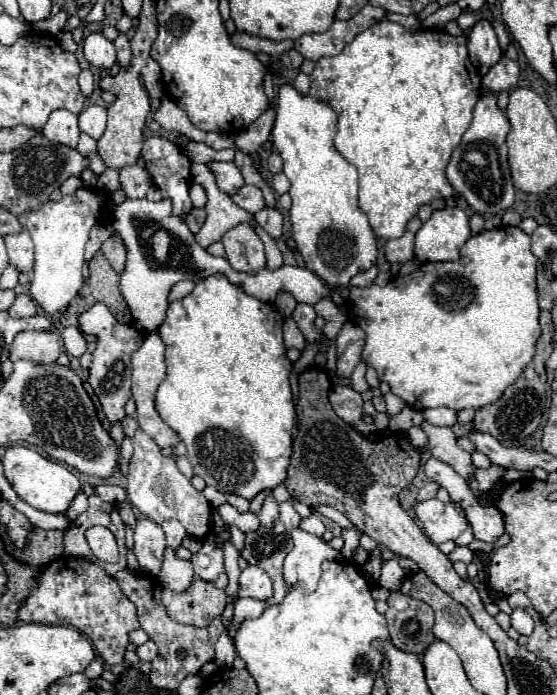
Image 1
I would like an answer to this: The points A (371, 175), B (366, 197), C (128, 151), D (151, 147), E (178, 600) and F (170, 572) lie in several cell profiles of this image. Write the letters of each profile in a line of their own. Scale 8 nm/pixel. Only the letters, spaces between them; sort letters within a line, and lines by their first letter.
A B
C
D
E
F

